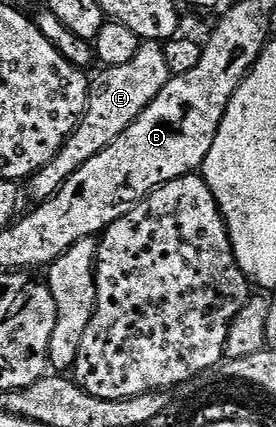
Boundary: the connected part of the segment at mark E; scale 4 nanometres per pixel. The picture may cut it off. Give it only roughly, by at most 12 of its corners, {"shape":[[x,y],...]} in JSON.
{"shape":[[162,43],[93,76],[86,112],[30,176],[35,204],[108,149],[172,78]]}

